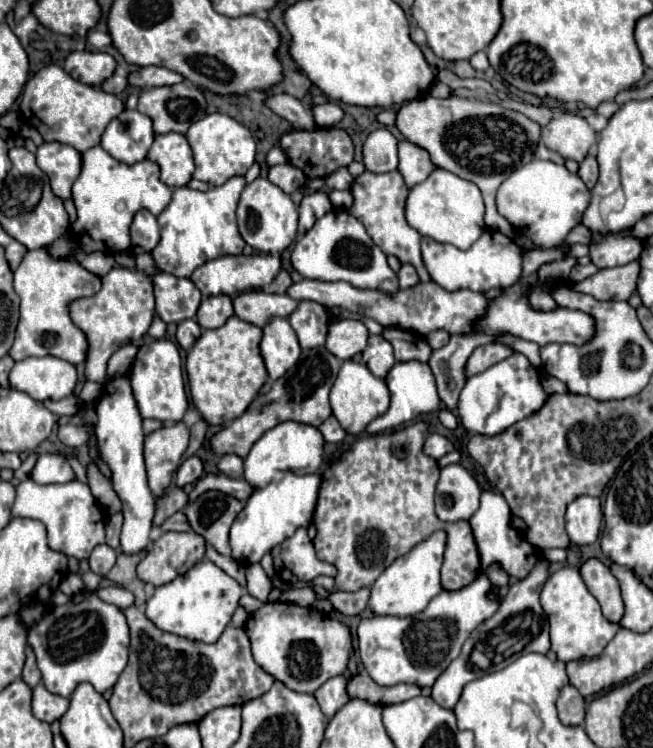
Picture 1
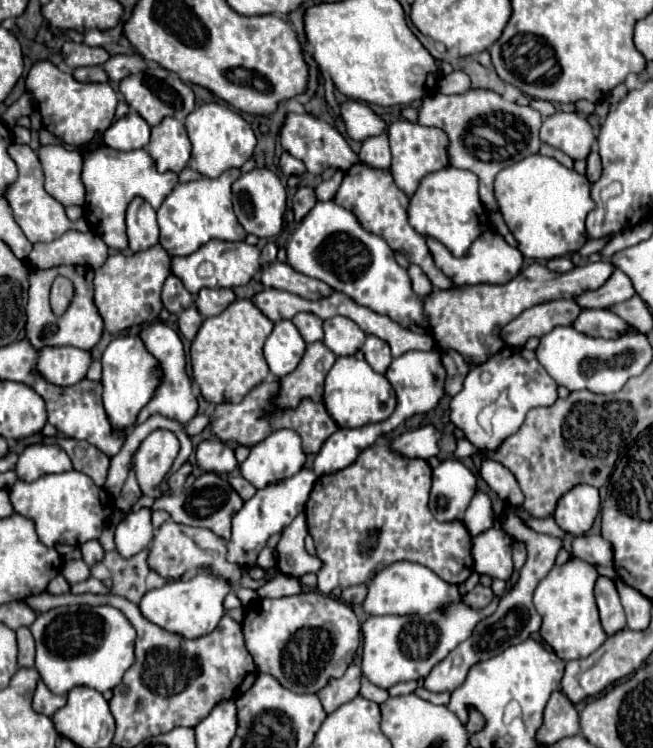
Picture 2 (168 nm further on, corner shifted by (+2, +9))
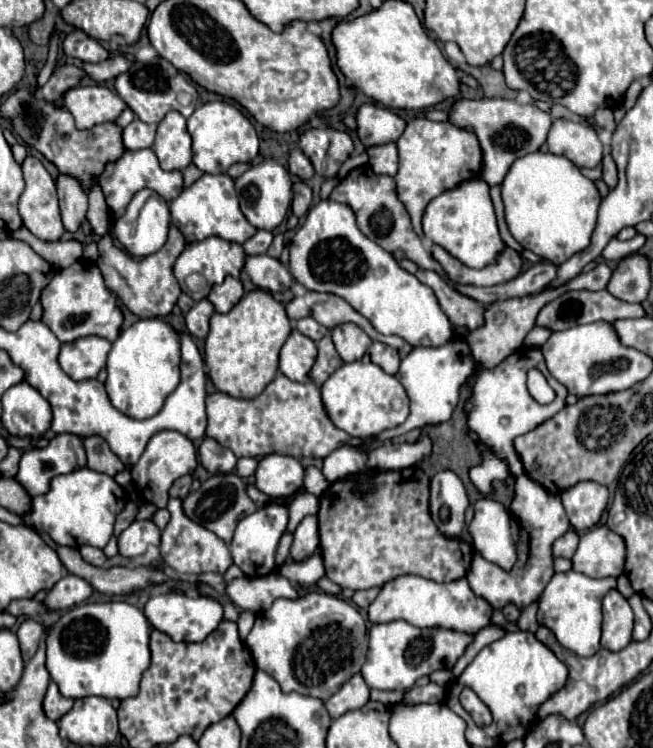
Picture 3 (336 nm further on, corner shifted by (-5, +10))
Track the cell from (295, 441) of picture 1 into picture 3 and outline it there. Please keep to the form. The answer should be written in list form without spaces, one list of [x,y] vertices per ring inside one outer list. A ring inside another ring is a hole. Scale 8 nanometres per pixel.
[[[269,453],[263,459],[259,459],[255,477],[257,477],[255,483],[257,489],[277,499],[277,497],[293,495],[303,485],[305,467],[293,455]]]

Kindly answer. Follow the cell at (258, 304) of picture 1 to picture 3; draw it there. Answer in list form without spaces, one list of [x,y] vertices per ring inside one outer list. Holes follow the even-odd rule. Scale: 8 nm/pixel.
[[[307,291],[301,297],[293,297],[289,303],[285,303],[285,311],[287,317],[291,321],[299,321],[303,317],[313,317],[317,319],[321,325],[325,325],[327,329],[333,329],[337,325],[343,325],[347,321],[357,323],[373,341],[381,341],[385,345],[391,345],[393,349],[397,349],[399,357],[407,357],[409,351],[413,349],[413,345],[409,345],[405,339],[391,335],[385,337],[381,335],[369,319],[365,319],[361,313],[357,313],[345,299],[341,299],[339,295],[333,293],[317,293],[317,291]]]

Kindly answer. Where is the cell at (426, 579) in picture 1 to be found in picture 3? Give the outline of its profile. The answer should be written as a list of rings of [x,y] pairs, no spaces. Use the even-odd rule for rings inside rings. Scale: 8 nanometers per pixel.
[[[399,575],[387,581],[375,601],[369,605],[369,621],[385,623],[405,619],[417,627],[433,627],[441,625],[447,629],[457,629],[465,633],[477,633],[479,629],[491,623],[493,607],[483,597],[475,595],[467,583],[467,579],[457,579],[453,583],[435,583],[431,579],[419,575]]]

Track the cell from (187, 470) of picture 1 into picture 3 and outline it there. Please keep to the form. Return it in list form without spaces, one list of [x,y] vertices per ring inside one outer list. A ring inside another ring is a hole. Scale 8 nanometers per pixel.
[[[183,475],[183,477],[179,477],[179,479],[177,479],[177,481],[171,485],[171,489],[169,489],[169,495],[171,495],[171,497],[185,499],[185,495],[189,493],[191,481],[193,481],[193,477],[191,477],[191,475]]]

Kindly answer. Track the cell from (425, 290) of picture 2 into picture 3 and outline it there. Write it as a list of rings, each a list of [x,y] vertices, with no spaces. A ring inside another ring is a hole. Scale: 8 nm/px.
[[[419,269],[415,275],[421,283],[425,283],[427,287],[433,289],[441,309],[447,313],[447,317],[451,319],[455,329],[475,329],[475,327],[483,325],[483,309],[485,309],[483,305],[477,305],[469,297],[457,293],[453,287],[449,287],[449,283],[445,283],[441,279],[441,275],[437,275],[433,271]]]

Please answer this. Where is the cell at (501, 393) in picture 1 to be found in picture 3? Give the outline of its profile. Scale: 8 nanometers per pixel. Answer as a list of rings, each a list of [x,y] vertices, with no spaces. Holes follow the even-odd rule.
[[[529,349],[529,355],[525,351],[517,351],[517,353],[509,355],[505,361],[501,361],[497,367],[481,371],[477,375],[471,397],[465,401],[467,425],[473,433],[477,433],[479,443],[483,443],[491,453],[495,453],[499,459],[503,459],[507,463],[511,475],[519,477],[525,471],[523,471],[521,459],[517,457],[517,453],[513,449],[513,439],[517,435],[523,435],[523,433],[535,429],[541,421],[545,421],[545,419],[553,417],[557,411],[561,411],[565,407],[565,397],[567,397],[565,385],[561,385],[549,373],[549,369],[545,367],[543,353],[539,349]],[[529,369],[539,369],[545,375],[547,383],[557,393],[555,401],[551,401],[549,405],[541,405],[529,395],[529,391],[527,391],[527,371]]]

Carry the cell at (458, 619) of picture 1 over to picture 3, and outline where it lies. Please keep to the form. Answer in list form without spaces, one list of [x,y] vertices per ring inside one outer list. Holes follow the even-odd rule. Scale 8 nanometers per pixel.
[[[407,621],[375,623],[369,629],[369,653],[365,665],[361,667],[361,675],[371,689],[393,691],[413,687],[413,683],[423,675],[429,675],[437,669],[451,669],[465,653],[473,637],[473,633],[461,633],[445,627],[421,629]]]

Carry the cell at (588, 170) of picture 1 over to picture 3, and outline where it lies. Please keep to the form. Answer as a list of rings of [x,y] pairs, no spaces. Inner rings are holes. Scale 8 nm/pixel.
[[[609,153],[603,155],[603,161],[601,161],[601,169],[603,169],[603,181],[607,183],[609,189],[613,189],[617,185],[617,167],[615,167],[615,161],[611,159]]]

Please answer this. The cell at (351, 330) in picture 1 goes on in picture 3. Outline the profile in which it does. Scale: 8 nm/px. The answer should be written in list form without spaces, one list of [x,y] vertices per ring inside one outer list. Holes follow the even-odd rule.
[[[355,323],[337,325],[335,329],[331,329],[331,337],[333,337],[333,343],[335,343],[339,357],[345,363],[361,359],[365,355],[367,347],[371,345],[371,337]]]

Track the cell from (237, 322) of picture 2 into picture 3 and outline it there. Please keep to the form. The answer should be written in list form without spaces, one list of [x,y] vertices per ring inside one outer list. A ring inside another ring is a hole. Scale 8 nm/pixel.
[[[255,289],[247,293],[229,313],[215,313],[205,339],[205,365],[217,391],[239,399],[257,397],[277,373],[279,349],[291,333],[285,309],[267,291]]]

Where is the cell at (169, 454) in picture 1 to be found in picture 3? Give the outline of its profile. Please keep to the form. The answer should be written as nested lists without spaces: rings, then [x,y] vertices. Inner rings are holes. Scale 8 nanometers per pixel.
[[[159,431],[149,439],[141,459],[131,467],[131,473],[126,468],[119,471],[113,479],[117,485],[125,488],[132,482],[131,475],[133,475],[133,483],[135,483],[137,491],[141,493],[143,501],[155,503],[157,507],[165,507],[167,505],[167,493],[169,493],[169,487],[173,485],[173,481],[179,479],[181,475],[193,473],[195,467],[197,467],[197,451],[195,451],[195,445],[191,443],[191,439],[187,439],[179,431]]]

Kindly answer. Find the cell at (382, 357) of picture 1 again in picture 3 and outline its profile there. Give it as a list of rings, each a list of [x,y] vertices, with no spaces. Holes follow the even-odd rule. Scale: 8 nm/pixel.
[[[375,341],[375,343],[369,347],[369,355],[371,355],[371,361],[373,361],[375,365],[379,365],[385,373],[389,373],[389,375],[395,375],[395,373],[397,373],[401,359],[399,359],[399,353],[397,353],[393,347]]]

